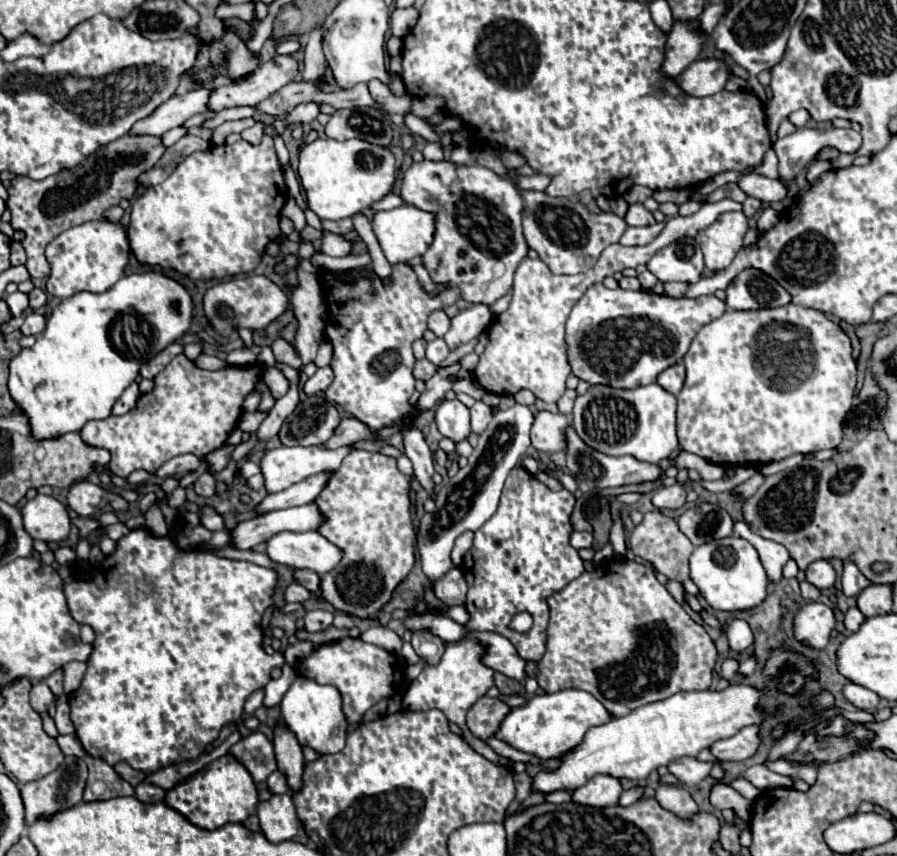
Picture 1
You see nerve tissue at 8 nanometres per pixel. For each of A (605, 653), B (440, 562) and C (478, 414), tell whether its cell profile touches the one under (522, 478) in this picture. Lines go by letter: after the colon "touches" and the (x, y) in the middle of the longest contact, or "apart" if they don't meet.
A: touches (549, 611)
B: touches (498, 499)
C: apart

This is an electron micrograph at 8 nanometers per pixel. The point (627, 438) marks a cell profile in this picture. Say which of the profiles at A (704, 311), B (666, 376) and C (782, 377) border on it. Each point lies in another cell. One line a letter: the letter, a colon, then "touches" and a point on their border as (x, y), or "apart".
A: touches (622, 388)
B: touches (665, 389)
C: touches (675, 422)

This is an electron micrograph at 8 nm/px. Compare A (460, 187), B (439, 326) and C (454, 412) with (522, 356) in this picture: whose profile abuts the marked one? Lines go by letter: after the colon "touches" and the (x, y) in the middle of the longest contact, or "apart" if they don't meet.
A: touches (516, 269)
B: apart
C: apart

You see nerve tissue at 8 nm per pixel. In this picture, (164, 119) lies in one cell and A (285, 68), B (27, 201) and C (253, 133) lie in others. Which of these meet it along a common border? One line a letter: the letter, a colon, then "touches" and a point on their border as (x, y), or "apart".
A: touches (206, 99)
B: touches (144, 135)
C: apart

